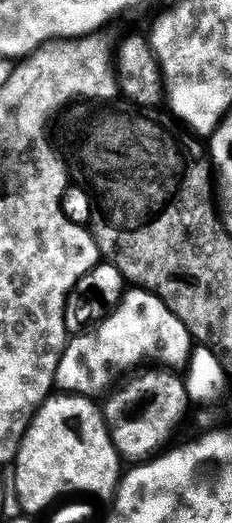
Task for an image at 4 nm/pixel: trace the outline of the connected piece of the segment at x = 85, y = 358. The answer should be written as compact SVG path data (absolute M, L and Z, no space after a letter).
M129 289L121 298L118 307L111 313L111 317L107 317L107 321L100 323L93 331L86 331L84 335L72 336L66 342L65 352L59 361L59 369L55 373L55 387L58 392L66 395L104 396L118 386L117 379L124 380L130 373L146 365L160 365L165 369L188 368L194 350L195 340L189 336L187 325L183 325L183 321L179 321L179 317L175 317L175 313L171 313L171 309L167 309L167 305L163 305L159 297L155 297L150 291Z

